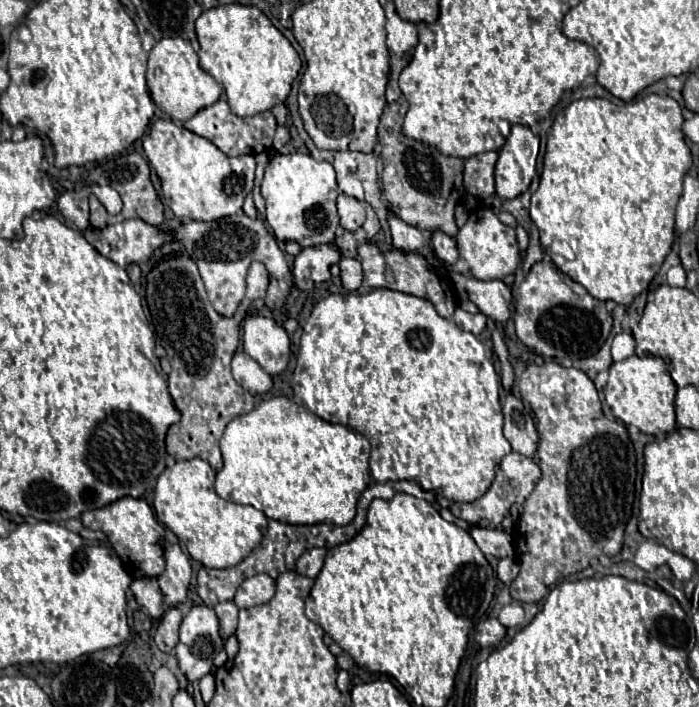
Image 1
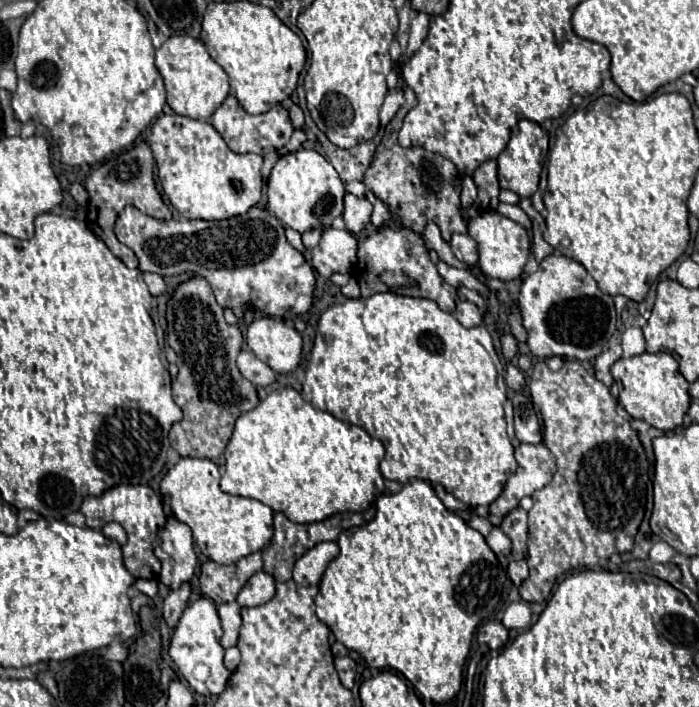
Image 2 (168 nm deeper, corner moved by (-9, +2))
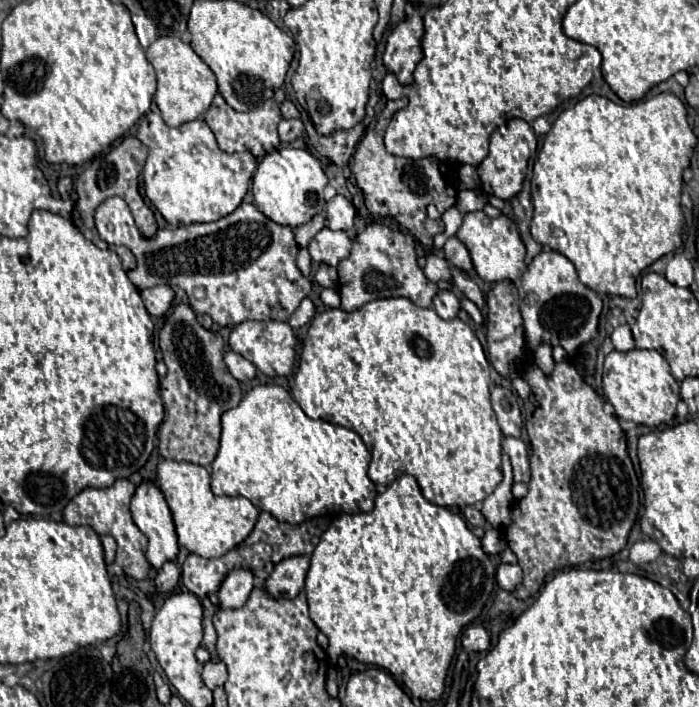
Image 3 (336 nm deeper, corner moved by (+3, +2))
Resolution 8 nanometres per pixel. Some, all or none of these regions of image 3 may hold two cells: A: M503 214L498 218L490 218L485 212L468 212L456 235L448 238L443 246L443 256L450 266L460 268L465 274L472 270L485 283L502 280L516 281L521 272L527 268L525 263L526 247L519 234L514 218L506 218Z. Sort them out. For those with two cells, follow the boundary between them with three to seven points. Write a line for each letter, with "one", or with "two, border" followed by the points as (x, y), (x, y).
A: two, border (456, 235), (465, 246), (473, 269)

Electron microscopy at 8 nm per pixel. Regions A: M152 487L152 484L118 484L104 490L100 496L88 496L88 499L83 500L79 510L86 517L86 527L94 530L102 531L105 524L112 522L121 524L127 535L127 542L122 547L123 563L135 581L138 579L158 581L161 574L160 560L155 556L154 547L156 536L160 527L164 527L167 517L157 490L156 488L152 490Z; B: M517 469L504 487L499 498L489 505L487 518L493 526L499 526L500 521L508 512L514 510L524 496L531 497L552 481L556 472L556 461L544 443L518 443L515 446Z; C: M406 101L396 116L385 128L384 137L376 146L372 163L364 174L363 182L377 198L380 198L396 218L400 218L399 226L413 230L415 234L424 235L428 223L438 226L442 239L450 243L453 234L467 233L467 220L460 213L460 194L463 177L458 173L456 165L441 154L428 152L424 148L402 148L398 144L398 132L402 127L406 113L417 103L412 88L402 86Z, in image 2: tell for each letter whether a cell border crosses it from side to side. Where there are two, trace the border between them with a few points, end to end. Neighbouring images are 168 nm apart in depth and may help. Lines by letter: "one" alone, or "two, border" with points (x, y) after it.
A: one
B: one
C: one

